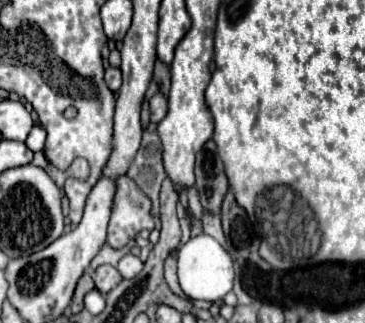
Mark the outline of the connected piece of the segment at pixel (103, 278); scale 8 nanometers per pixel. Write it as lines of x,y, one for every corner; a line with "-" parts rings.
101,265
101,267
95,271
95,275
93,275
95,287
97,287
97,291
101,291
101,293
109,293
113,287
119,285
121,279
123,279
121,273
119,273
115,267
111,267
111,265

